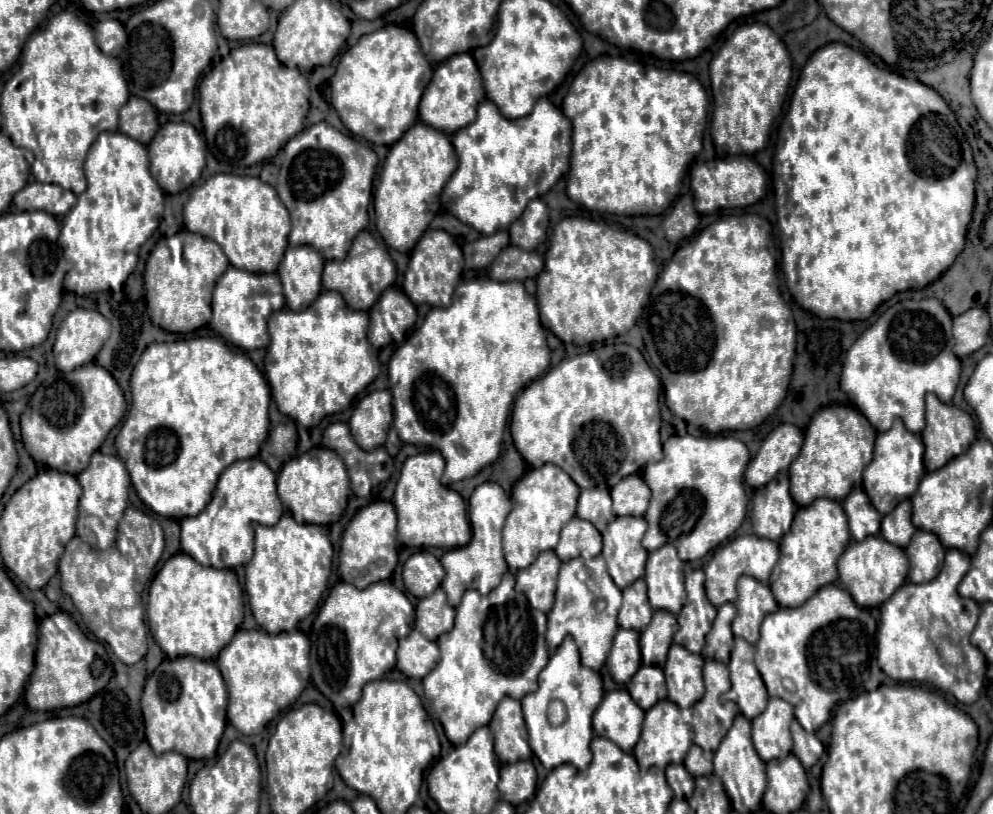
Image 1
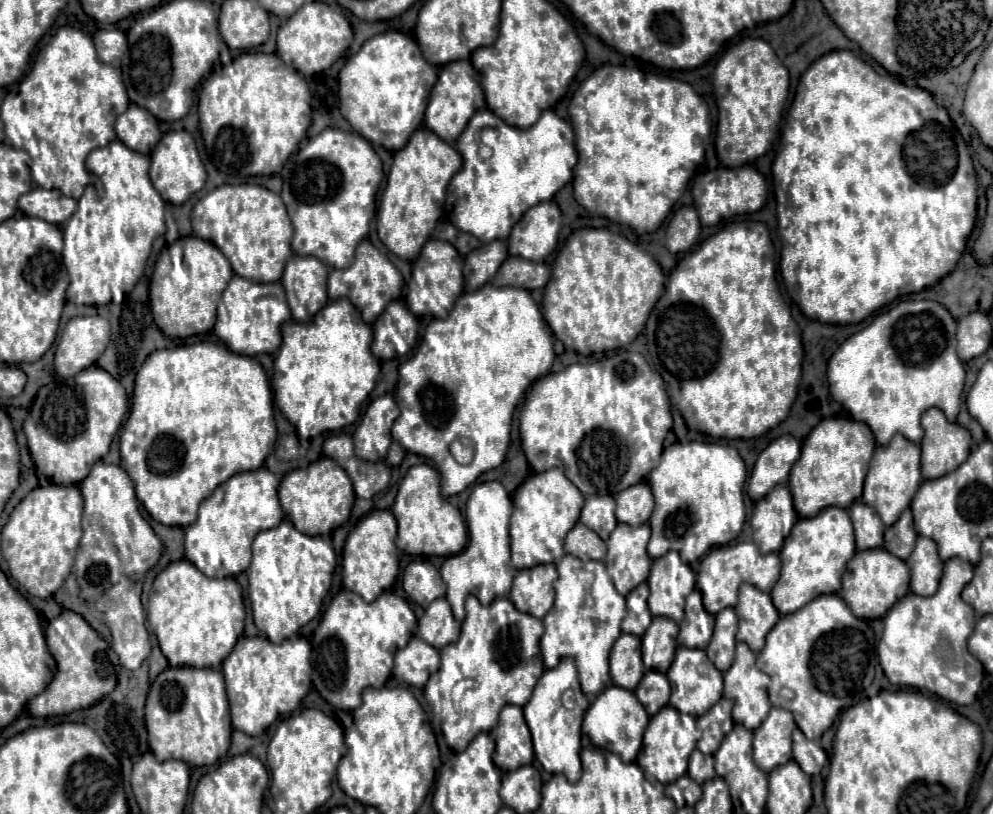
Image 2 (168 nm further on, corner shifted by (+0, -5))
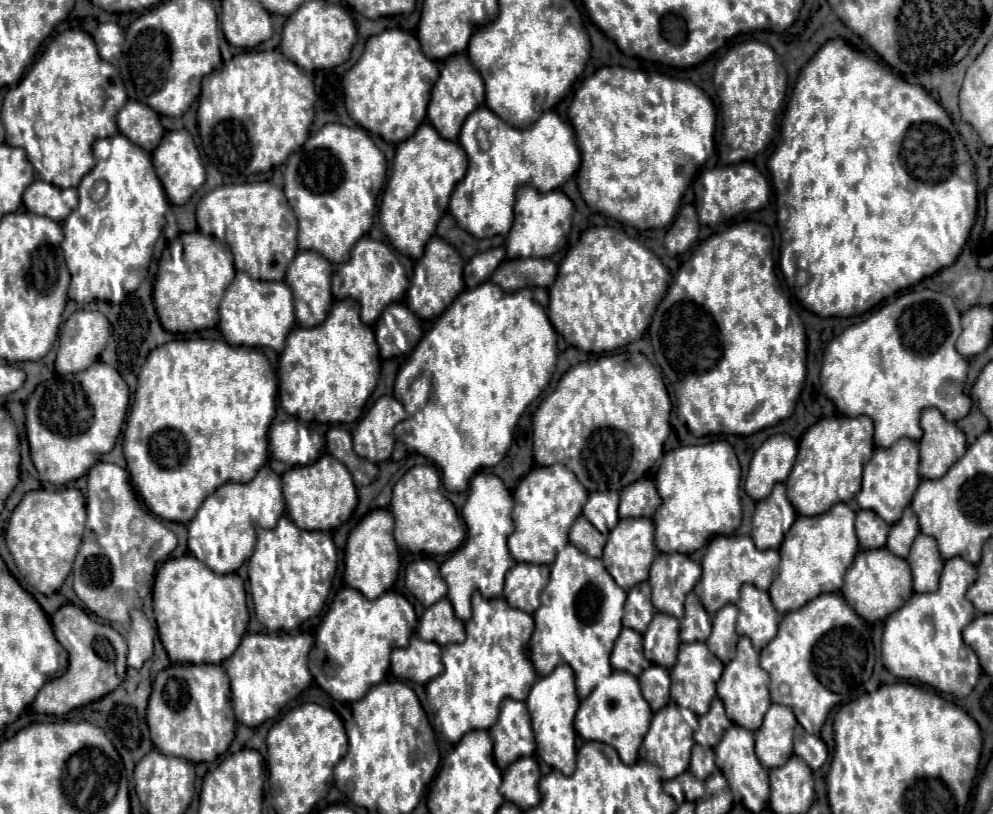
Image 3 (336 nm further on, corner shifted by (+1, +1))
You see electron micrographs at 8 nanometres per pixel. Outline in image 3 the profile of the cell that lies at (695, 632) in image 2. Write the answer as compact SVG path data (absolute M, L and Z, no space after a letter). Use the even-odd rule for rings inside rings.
M689 593L685 601L685 615L681 619L681 641L693 643L693 641L705 641L711 633L711 617L703 609L699 597L695 593Z

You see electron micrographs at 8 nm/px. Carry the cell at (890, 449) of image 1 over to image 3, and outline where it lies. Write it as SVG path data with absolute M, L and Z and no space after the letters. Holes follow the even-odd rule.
M899 439L889 449L877 447L871 461L865 465L862 473L861 491L857 495L857 505L861 509L873 509L885 523L893 525L901 519L903 509L911 503L913 493L919 487L919 449L917 441L911 439Z

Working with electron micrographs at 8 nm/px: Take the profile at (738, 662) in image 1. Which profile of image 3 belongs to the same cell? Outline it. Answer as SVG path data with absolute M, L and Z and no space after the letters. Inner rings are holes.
M741 637L737 643L737 655L725 665L723 677L717 683L717 697L723 701L727 717L749 731L757 731L763 723L763 717L771 705L769 699L769 675L759 667L759 653L753 649L747 637Z

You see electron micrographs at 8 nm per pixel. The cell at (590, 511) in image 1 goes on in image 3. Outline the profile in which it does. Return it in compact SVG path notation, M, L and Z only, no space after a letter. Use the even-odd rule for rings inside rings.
M593 491L583 507L583 517L587 517L603 535L609 535L619 521L617 507L619 507L617 491Z

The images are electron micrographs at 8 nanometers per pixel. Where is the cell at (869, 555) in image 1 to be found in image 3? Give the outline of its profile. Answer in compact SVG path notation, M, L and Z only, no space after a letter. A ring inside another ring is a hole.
M885 547L863 549L857 553L853 565L845 573L845 585L841 589L841 595L867 623L885 621L885 617L895 613L913 595L911 569L905 559L893 557L893 553L889 553L889 549Z

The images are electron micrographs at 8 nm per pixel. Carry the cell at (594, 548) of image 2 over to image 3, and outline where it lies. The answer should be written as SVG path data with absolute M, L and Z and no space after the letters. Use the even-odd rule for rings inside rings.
M581 515L581 517L577 517L577 521L573 523L573 527L569 531L569 541L573 545L577 545L577 549L581 549L585 555L601 557L607 537L597 533L597 529L593 529L593 525Z

